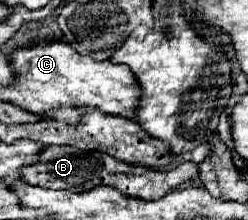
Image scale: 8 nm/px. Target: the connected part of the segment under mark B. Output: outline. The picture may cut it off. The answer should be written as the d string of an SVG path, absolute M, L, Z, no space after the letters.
M46 146L42 148L40 160L30 166L20 168L20 176L24 182L40 188L54 188L54 190L90 190L92 186L116 186L124 190L124 194L134 194L136 198L144 200L158 200L168 190L192 180L198 176L198 164L186 160L180 162L172 170L152 170L144 166L130 166L118 162L116 158L98 152L98 150L80 150L76 146Z

